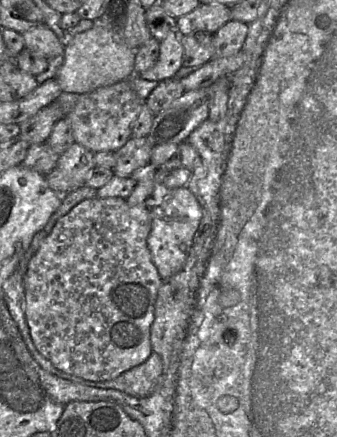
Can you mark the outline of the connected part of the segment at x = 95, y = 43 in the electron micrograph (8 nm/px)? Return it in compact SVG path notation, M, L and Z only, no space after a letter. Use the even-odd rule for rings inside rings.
M95 20L95 25L74 36L65 46L64 62L55 79L62 92L85 94L97 88L113 85L130 76L137 75L135 58L138 50L131 50L116 42L110 31Z

